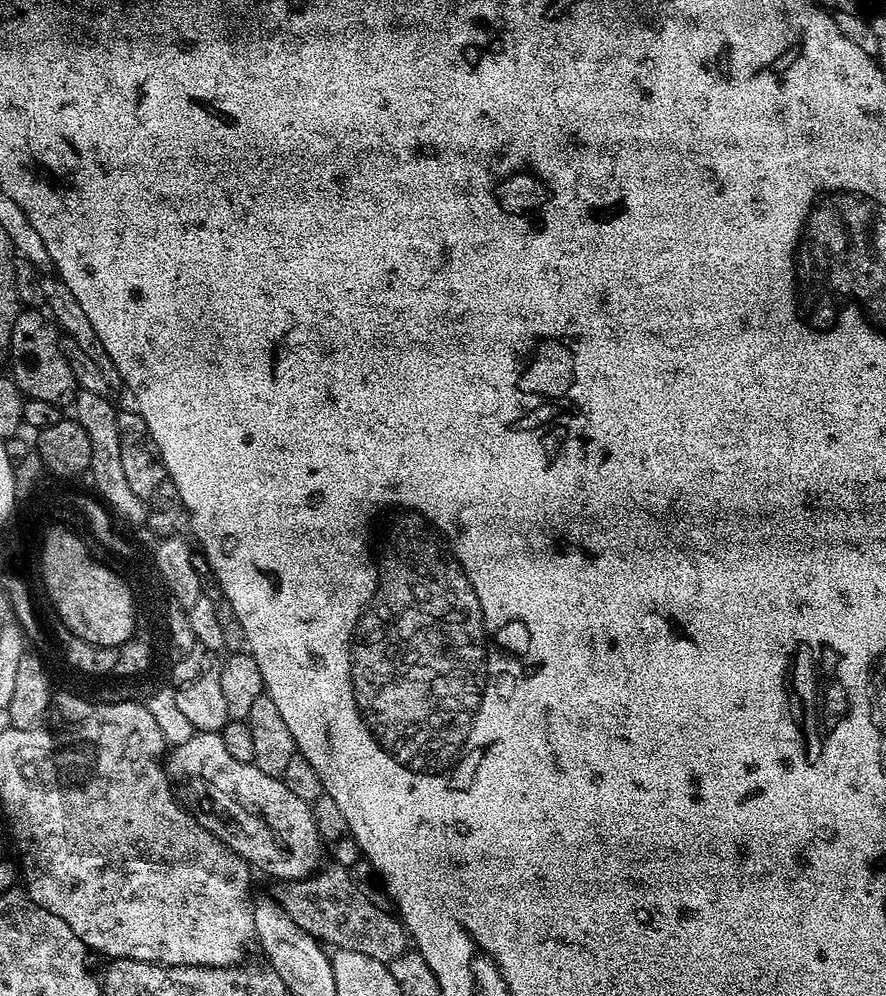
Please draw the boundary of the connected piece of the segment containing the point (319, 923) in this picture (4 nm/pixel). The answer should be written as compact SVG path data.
M321 867L302 880L287 881L278 894L279 904L321 945L332 944L333 949L356 951L391 965L394 958L410 948L410 936L403 923L388 908L379 908L370 902L354 886L349 869L331 867Z

